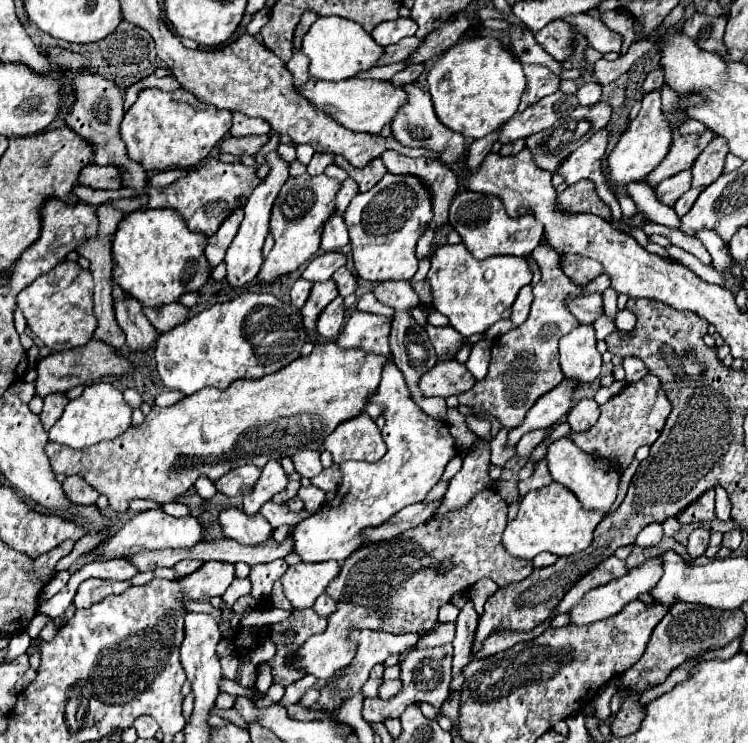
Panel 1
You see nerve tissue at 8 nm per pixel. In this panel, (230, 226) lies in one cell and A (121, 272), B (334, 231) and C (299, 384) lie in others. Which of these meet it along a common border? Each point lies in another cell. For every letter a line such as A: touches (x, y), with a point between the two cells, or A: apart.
A: touches (206, 254)
B: apart
C: apart

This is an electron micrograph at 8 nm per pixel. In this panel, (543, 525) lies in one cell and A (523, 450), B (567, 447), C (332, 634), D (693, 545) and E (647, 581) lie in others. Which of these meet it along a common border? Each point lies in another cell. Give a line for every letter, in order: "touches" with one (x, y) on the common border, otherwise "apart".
A: apart
B: touches (578, 498)
C: touches (509, 552)
D: apart
E: apart

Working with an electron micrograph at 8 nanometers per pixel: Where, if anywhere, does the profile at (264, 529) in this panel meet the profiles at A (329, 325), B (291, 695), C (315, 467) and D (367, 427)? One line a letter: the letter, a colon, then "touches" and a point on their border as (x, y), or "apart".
A: apart
B: apart
C: apart
D: apart

